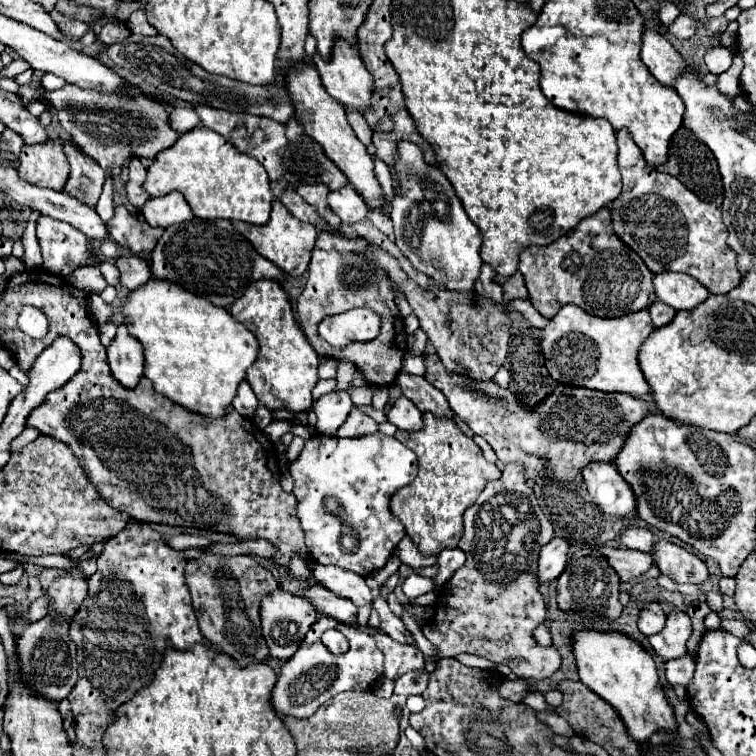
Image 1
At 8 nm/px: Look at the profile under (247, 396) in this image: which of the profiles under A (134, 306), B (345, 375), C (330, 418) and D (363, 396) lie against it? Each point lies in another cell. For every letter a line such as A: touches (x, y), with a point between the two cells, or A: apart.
A: touches (236, 391)
B: apart
C: apart
D: apart

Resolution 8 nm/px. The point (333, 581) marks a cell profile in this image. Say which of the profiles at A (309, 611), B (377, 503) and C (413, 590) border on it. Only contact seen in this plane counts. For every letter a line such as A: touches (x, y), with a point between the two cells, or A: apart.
A: apart
B: touches (340, 567)
C: apart

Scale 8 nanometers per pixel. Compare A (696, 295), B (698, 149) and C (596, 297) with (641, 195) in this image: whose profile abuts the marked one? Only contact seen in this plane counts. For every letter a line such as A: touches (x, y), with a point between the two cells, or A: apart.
A: touches (689, 274)
B: touches (687, 187)
C: touches (626, 244)

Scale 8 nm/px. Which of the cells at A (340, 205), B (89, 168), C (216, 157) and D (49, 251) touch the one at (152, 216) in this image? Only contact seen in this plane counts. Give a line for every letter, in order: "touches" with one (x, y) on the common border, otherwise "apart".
A: apart
B: apart
C: touches (182, 195)
D: apart

